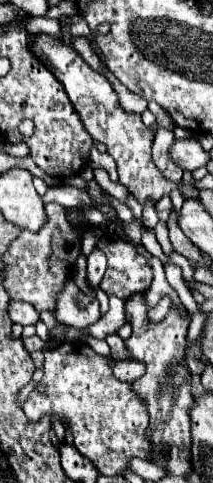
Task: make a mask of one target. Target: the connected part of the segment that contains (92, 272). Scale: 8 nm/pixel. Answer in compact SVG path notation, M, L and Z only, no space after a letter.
M93 248L91 254L87 256L87 282L91 286L99 286L105 270L107 270L105 254L99 248Z

